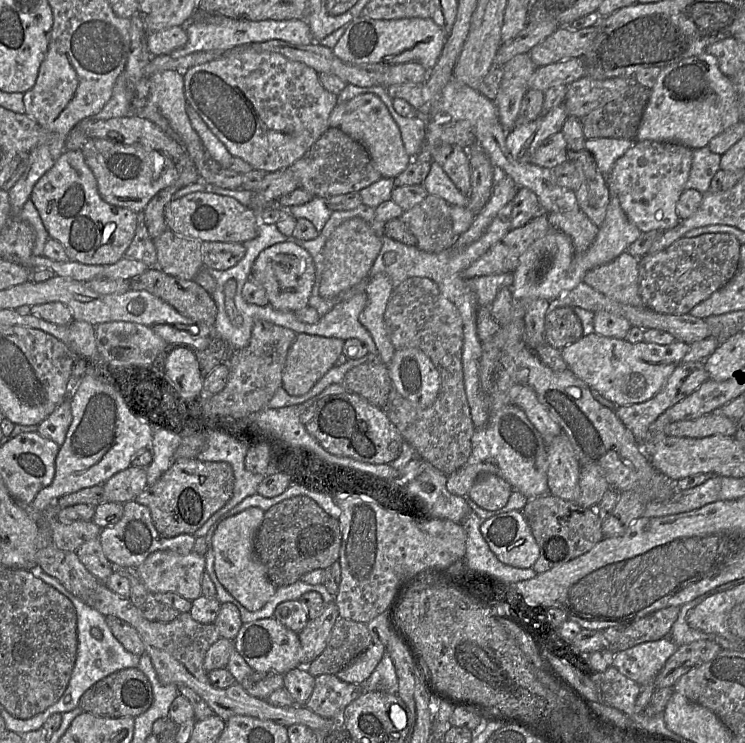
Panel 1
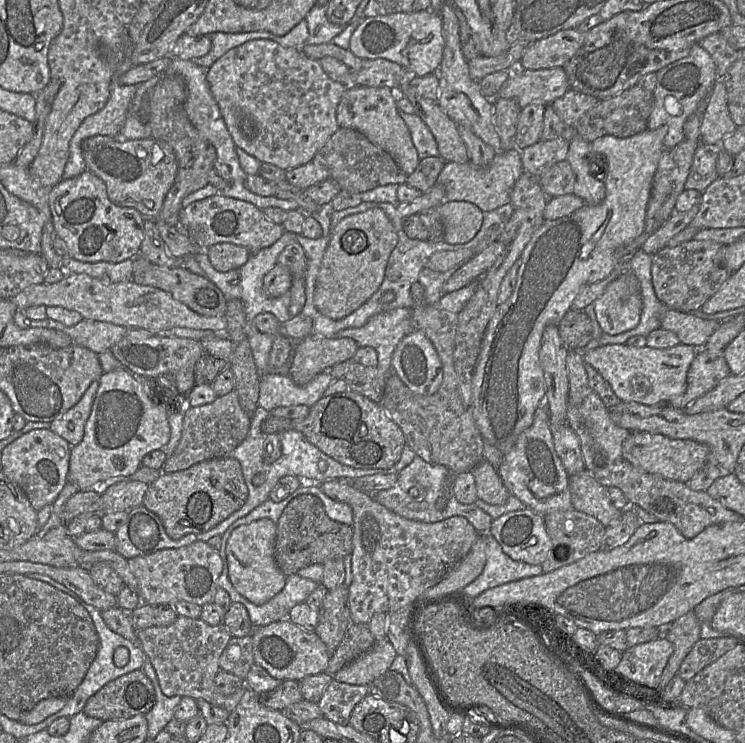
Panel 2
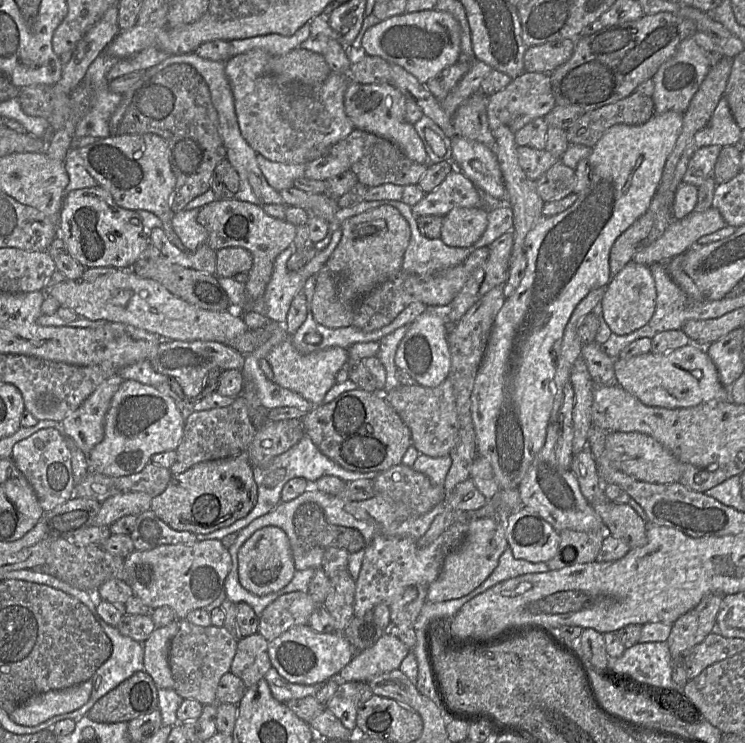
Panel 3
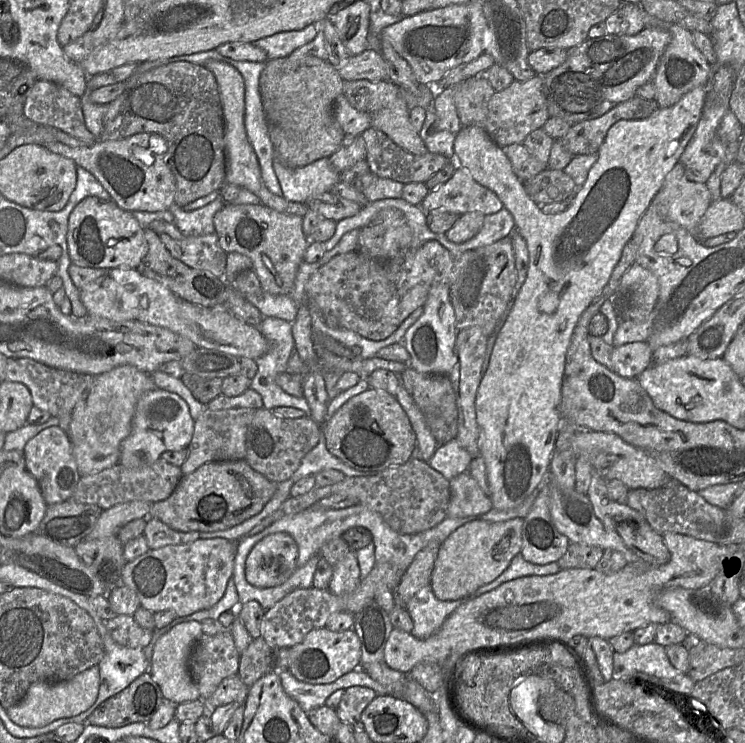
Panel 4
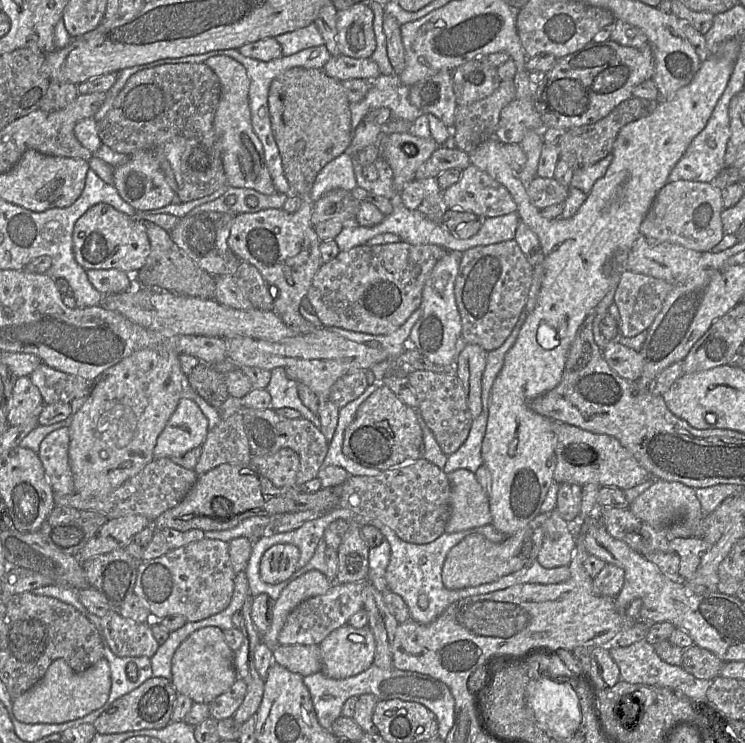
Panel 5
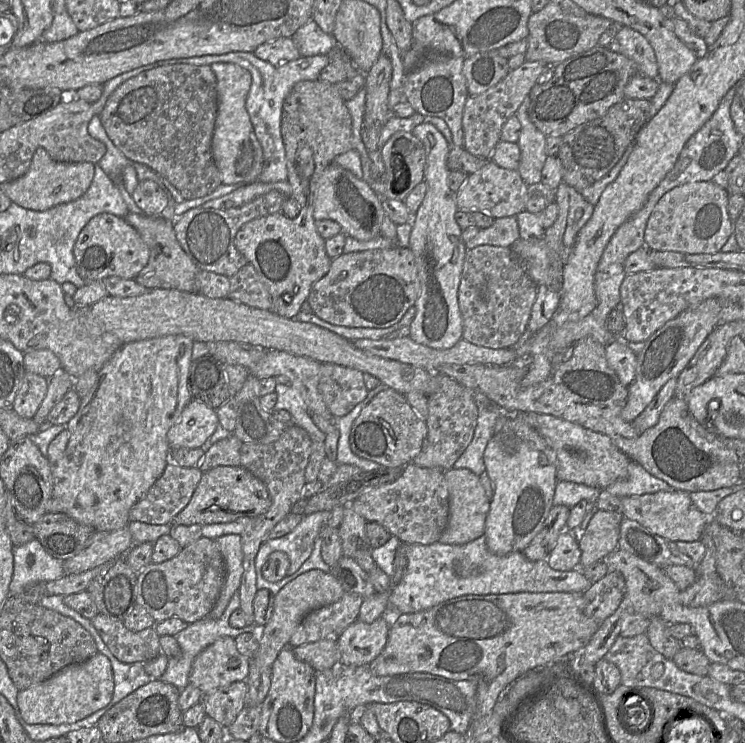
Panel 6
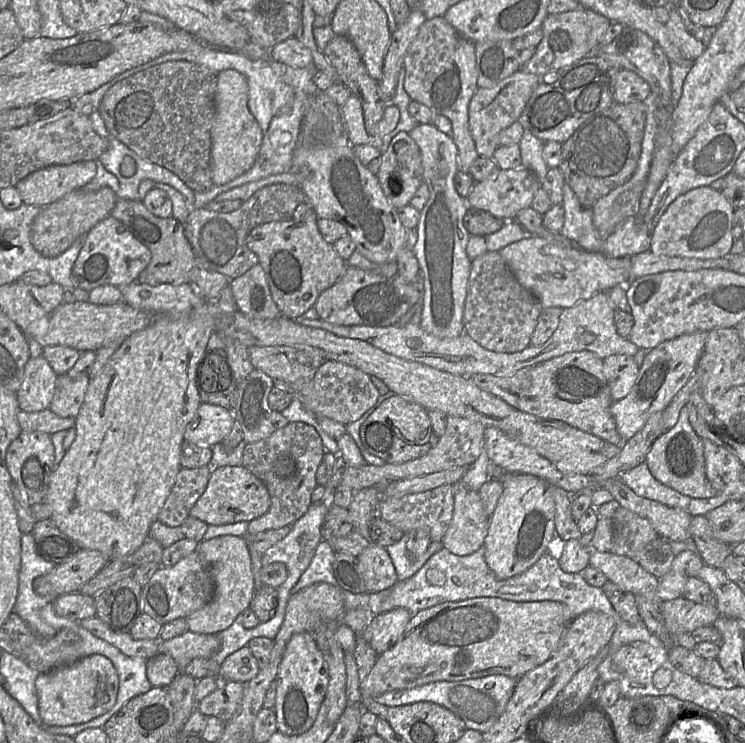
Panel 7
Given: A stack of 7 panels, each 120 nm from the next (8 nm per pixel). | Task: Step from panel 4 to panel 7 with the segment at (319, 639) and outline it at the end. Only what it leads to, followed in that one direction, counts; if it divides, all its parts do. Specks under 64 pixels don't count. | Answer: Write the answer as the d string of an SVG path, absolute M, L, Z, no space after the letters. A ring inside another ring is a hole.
M395 608L375 615L361 636L376 651L377 655L389 650L403 634L412 613L405 608Z

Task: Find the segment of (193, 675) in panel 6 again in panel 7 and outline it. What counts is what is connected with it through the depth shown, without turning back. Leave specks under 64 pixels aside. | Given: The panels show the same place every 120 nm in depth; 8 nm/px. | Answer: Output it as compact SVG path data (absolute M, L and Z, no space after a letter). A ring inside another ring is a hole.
M248 646L242 647L222 662L219 678L224 682L247 684L259 672L259 665Z

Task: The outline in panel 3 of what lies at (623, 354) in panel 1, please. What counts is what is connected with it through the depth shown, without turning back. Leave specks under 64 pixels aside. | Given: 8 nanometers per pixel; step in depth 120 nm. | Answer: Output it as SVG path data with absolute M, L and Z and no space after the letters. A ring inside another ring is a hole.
M692 343L665 354L649 352L629 359L617 358L614 371L617 385L646 406L676 409L729 402L729 389L721 384L705 348Z

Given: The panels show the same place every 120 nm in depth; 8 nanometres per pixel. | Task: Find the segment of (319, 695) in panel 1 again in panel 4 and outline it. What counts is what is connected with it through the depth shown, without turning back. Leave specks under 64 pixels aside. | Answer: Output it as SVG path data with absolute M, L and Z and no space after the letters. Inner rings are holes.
M352 686L345 689L335 709L337 716L344 723L361 725L361 714L376 695L373 689L365 686Z

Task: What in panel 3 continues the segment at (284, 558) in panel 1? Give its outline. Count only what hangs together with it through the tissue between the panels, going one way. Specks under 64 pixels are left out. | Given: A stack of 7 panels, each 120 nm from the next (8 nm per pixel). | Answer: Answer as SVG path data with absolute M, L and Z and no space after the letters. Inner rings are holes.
M316 502L301 504L294 514L293 522L305 549L336 547L353 553L366 546L363 535L357 529L327 522L322 508Z

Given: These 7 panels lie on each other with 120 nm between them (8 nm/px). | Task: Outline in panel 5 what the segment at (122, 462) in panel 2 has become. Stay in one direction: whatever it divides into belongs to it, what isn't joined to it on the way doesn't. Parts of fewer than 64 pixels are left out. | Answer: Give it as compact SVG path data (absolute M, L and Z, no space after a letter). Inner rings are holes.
M182 397L157 438L154 458L169 458L200 447L208 431L209 421L199 406L193 400Z

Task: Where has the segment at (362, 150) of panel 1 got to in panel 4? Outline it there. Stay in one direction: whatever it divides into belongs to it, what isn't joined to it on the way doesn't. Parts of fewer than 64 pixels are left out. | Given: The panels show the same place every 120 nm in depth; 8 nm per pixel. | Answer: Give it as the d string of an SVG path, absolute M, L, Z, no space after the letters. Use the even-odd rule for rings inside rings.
M373 127L365 130L361 136L366 143L367 154L365 160L369 165L370 172L380 178L392 179L402 184L412 182L426 183L445 164L453 161L442 154L429 151L423 155L409 153L395 144L384 132Z

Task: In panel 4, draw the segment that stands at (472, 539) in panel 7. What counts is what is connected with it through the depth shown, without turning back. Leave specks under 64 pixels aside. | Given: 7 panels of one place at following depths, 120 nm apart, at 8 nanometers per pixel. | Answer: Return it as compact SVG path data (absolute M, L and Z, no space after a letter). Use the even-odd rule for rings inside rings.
M468 472L460 473L449 481L450 501L447 517L479 516L493 508L491 498L479 487Z

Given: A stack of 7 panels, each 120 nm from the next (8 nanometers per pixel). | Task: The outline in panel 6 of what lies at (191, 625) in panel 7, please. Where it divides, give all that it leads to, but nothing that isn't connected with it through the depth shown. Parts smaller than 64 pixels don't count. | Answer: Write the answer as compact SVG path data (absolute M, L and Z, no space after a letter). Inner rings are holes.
M228 534L215 539L225 564L225 580L212 610L206 617L218 619L224 613L230 599L239 590L243 574L241 536Z

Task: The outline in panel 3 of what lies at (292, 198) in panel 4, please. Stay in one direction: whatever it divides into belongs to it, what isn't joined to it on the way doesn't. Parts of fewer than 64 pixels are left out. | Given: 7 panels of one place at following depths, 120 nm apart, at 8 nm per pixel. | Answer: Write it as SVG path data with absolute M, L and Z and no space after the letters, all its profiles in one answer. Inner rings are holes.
M257 155L257 163L267 182L278 192L294 187L297 179L305 177L306 164L285 164Z

